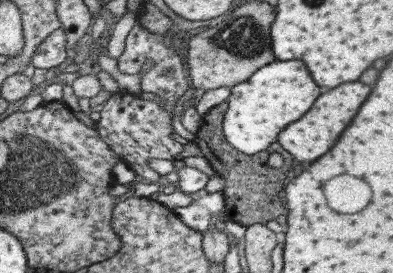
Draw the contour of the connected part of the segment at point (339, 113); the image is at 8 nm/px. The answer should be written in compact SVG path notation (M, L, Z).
M352 81L352 83L344 83L338 85L336 89L330 89L328 93L324 93L322 97L318 97L318 101L310 107L310 111L306 113L306 117L298 119L294 125L288 125L280 137L278 143L282 145L284 151L288 151L296 161L314 161L318 157L322 157L342 135L342 131L350 125L350 121L354 119L354 115L358 113L358 109L362 107L362 103L366 101L366 97L370 95L370 85L364 85L360 81Z

